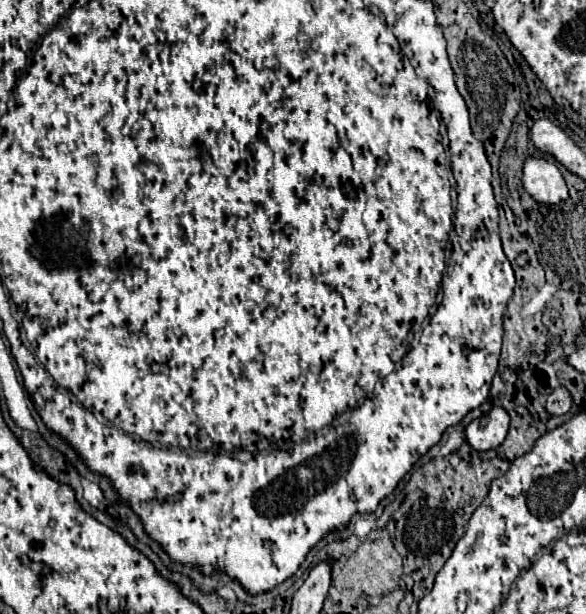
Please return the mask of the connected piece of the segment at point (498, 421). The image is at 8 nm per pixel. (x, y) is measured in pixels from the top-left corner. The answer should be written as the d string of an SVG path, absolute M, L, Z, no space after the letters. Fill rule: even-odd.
M493 407L485 417L471 421L465 433L473 449L489 451L503 443L507 429L509 429L509 413L503 407Z

